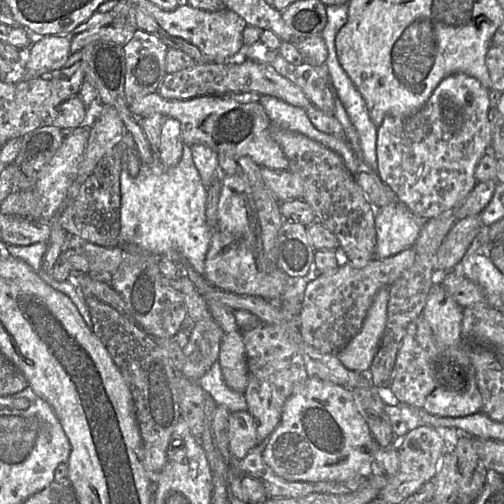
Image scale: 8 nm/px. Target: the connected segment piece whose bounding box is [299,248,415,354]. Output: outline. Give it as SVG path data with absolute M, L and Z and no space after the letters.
M409 248L383 260L373 259L363 268L346 262L336 270L318 274L315 278L301 277L307 279L299 317L302 340L322 353L337 354L361 329L377 292L395 282L412 266L414 259L415 250Z

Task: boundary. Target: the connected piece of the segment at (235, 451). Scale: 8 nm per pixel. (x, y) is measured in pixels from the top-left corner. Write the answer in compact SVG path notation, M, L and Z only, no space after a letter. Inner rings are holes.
M234 411L228 421L229 451L234 459L243 459L258 445L257 424L248 411Z

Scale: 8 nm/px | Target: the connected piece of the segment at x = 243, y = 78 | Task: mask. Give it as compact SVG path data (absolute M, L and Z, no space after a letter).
M235 59L225 63L196 63L192 67L167 73L156 91L161 97L171 100L187 100L207 95L224 95L231 92L256 92L259 95L276 97L304 110L311 101L303 91L278 74L270 64L250 59Z

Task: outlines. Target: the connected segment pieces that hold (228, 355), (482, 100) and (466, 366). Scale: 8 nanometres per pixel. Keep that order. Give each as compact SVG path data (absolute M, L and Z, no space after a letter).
M241 330L224 333L217 362L227 386L244 392L248 383L248 368Z
M457 73L441 80L432 92L428 101L415 113L406 117L394 117L391 115L384 117L377 131L377 173L381 180L393 190L398 201L402 203L414 216L423 221L435 218L459 204L472 191L477 182L474 176L475 168L486 152L490 152L492 134L487 117L489 108L489 90L474 77L463 73Z
M423 314L413 320L397 353L391 390L397 399L429 414L464 417L482 411L474 367L461 346L440 346Z

